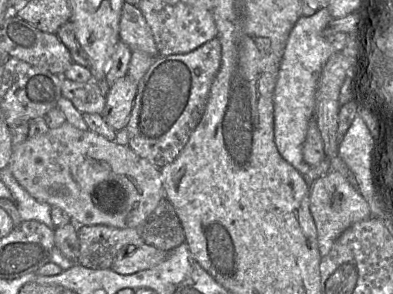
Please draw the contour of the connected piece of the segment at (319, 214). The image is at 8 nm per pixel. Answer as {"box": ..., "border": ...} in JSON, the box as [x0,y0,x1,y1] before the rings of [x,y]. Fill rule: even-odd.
{"box":[310,170,371,257],"border":[[[330,170],[310,186],[310,211],[314,218],[319,252],[325,257],[338,237],[351,225],[371,217],[368,203],[359,191],[339,172]]]}

